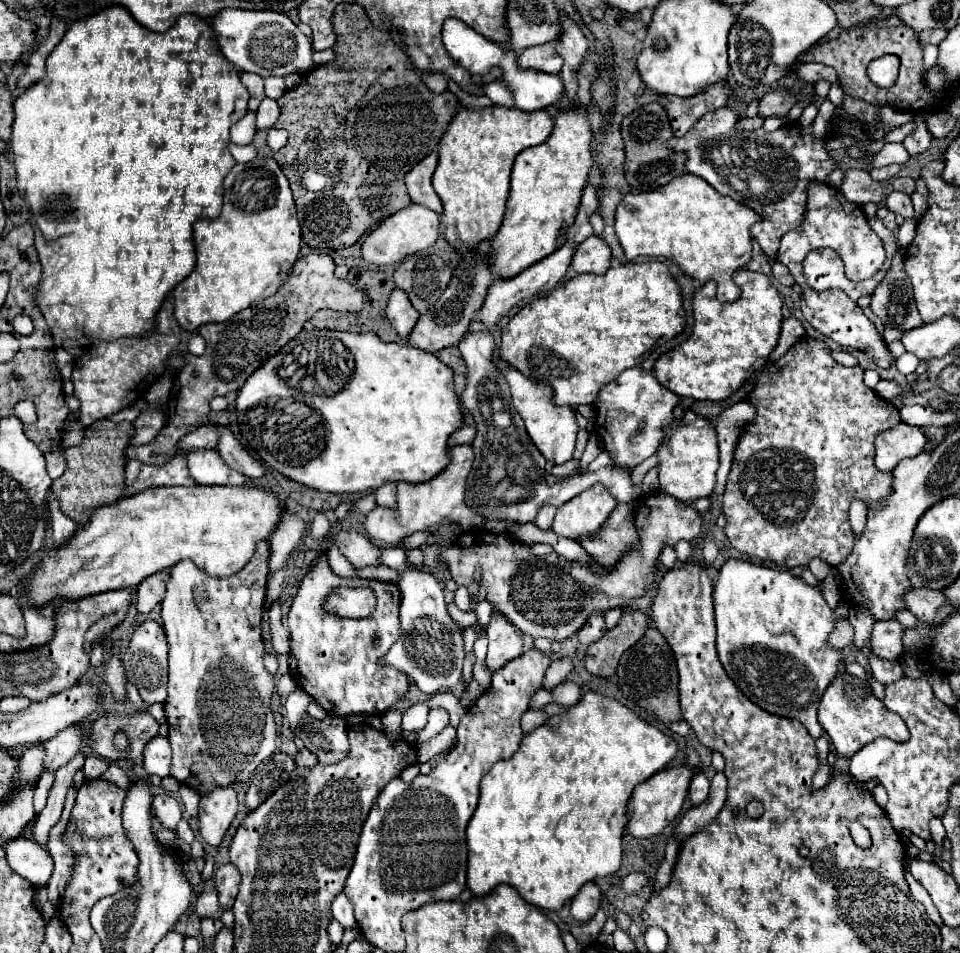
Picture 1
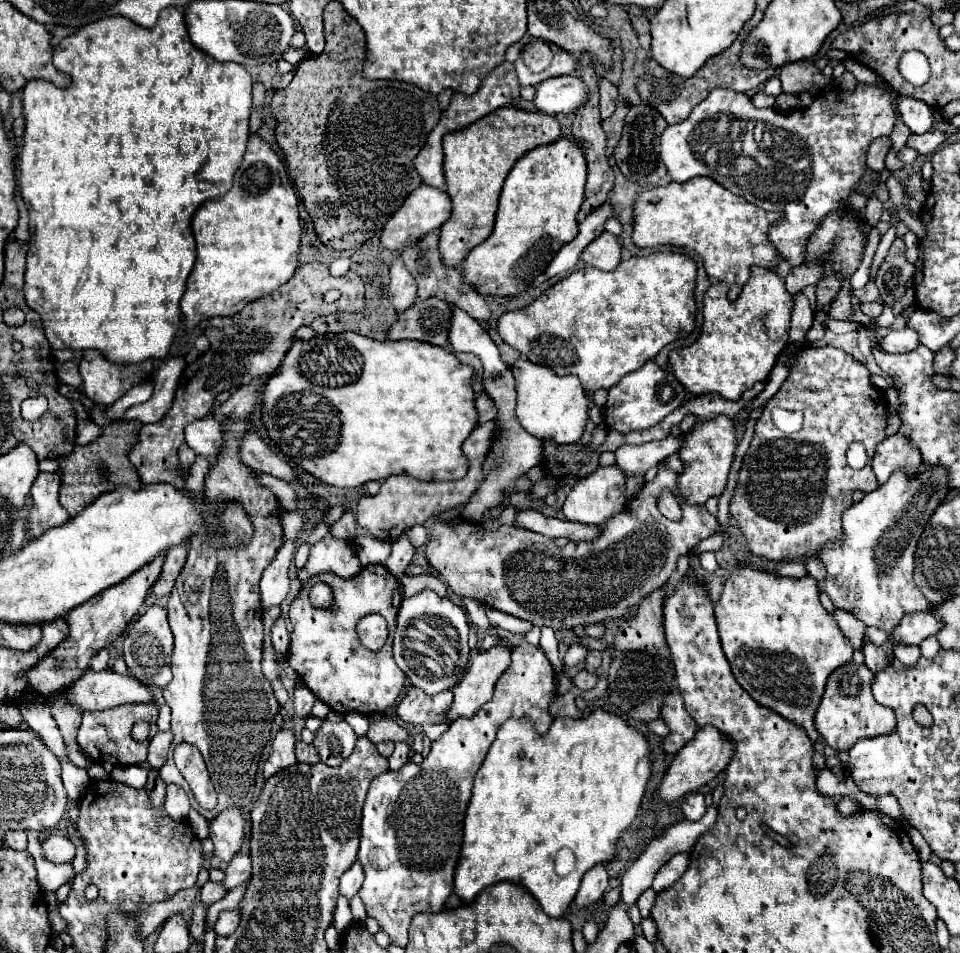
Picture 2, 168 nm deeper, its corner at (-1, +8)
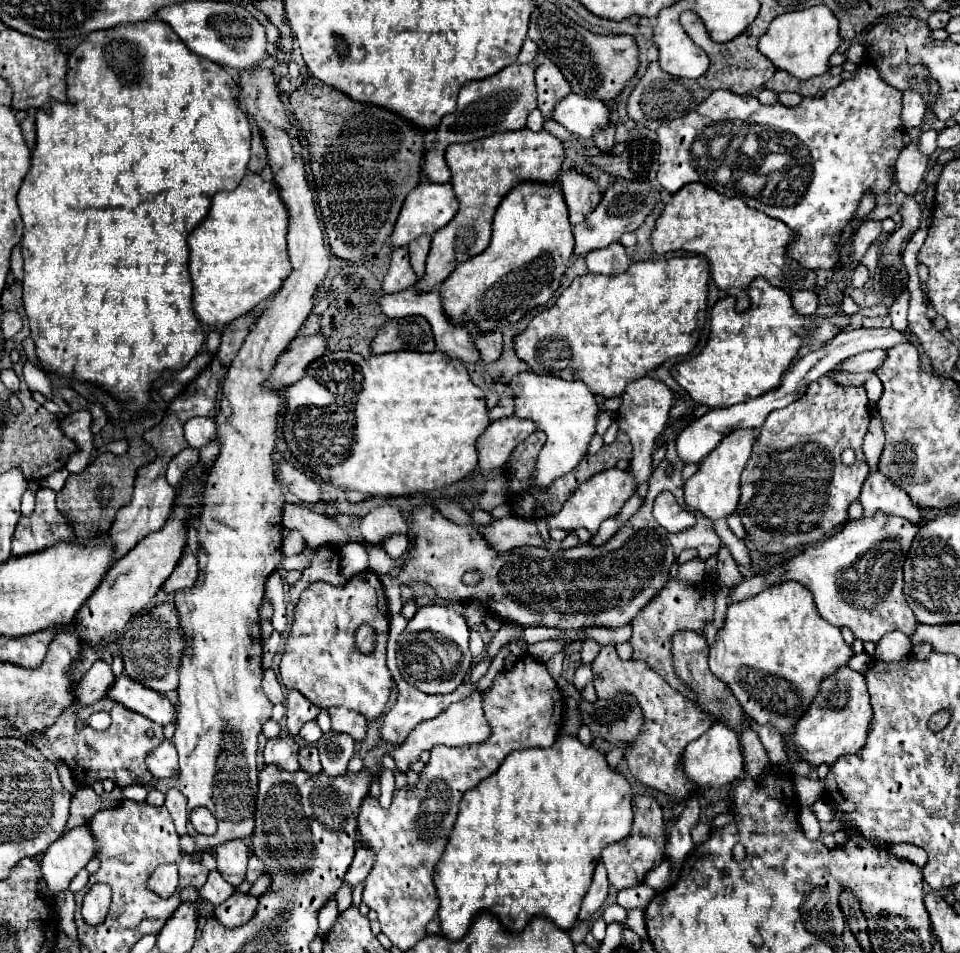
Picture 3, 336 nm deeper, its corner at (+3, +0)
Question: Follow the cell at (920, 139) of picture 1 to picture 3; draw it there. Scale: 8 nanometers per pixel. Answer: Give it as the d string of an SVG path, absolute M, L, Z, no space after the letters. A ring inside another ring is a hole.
M918 90L904 92L904 108L902 108L902 126L904 128L918 128L928 106Z

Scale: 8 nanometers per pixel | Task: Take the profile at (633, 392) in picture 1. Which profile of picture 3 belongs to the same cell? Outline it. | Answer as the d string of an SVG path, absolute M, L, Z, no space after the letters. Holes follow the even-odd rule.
M650 376L630 382L626 386L626 392L622 394L622 404L618 410L618 424L620 424L620 430L624 430L630 436L632 444L630 465L638 484L646 484L650 480L654 442L658 440L658 436L662 434L662 430L668 424L668 412L670 412L672 404L674 404L674 394L670 392L670 388L664 382L654 380Z

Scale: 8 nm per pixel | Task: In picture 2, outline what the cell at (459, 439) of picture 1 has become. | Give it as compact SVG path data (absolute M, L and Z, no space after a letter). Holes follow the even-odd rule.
M486 394L476 396L476 410L478 410L478 424L484 424L496 416L496 406L490 402Z

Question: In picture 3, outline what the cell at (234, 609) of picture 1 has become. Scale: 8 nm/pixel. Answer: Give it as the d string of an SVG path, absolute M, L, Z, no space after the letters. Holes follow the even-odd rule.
M254 66L240 72L240 108L246 116L250 116L262 136L262 142L268 152L268 166L272 168L274 184L280 190L280 198L288 210L288 254L292 262L292 274L284 280L280 292L266 300L262 314L246 336L240 352L232 360L228 374L222 384L222 400L220 414L216 416L218 438L220 438L220 454L214 460L214 466L206 478L204 492L204 508L200 516L200 552L198 552L198 568L200 576L194 588L186 588L176 592L176 608L180 618L180 628L184 630L188 650L180 662L180 686L178 686L178 706L176 706L176 734L172 744L180 756L180 776L158 780L156 788L160 792L168 792L170 788L180 790L188 798L188 808L206 806L218 818L218 832L214 836L200 836L194 828L188 828L188 834L196 840L194 860L200 862L202 852L214 850L218 844L228 840L244 840L254 834L254 812L256 812L256 792L258 792L258 768L256 768L256 750L258 750L258 734L262 732L264 722L272 716L272 702L266 698L262 690L262 638L260 638L260 616L258 608L264 600L264 584L266 578L280 568L284 558L282 554L282 504L284 492L276 482L276 422L278 412L282 408L282 398L278 390L268 390L266 380L286 346L296 338L302 322L308 318L314 306L314 298L324 286L324 278L330 268L330 254L324 248L324 236L316 216L314 192L306 178L306 162L302 156L302 142L298 138L298 130L292 124L290 112L282 102L282 92L274 80L272 70L264 66Z

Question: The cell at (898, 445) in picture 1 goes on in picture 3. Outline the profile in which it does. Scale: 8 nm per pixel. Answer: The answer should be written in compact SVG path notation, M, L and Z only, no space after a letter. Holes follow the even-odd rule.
M874 472L866 478L860 502L864 506L864 516L874 516L876 512L882 512L890 516L902 516L916 526L922 520L920 508L914 508L908 494L902 488L890 484L890 478L880 472Z

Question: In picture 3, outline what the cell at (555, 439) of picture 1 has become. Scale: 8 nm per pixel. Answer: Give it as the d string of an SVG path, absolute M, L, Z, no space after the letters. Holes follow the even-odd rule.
M520 372L512 378L510 386L516 396L516 412L518 418L528 418L536 424L538 430L546 432L548 440L542 448L536 468L532 472L532 480L538 488L550 488L554 480L562 478L566 472L572 472L582 456L586 456L592 436L596 434L596 418L600 412L596 396L580 384L582 380L566 382L554 376L538 376L534 372Z

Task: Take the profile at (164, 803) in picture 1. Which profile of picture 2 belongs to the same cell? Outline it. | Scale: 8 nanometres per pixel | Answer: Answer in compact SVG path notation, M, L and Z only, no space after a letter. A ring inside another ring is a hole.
M168 784L168 792L166 792L166 806L164 810L168 812L170 818L174 820L184 820L188 816L190 810L190 802L186 792L178 786L178 784Z

